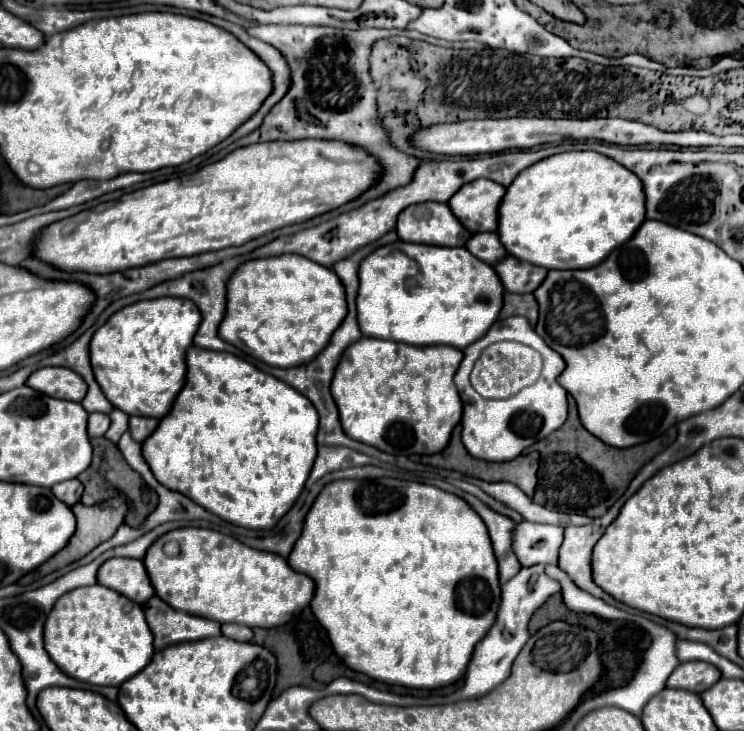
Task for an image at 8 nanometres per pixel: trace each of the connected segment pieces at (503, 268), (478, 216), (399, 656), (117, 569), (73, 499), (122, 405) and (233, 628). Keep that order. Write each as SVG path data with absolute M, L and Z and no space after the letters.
M509 255L507 261L495 265L495 269L505 291L509 293L533 293L547 277L547 269L519 261L513 255Z
M479 179L463 185L447 205L471 233L497 231L497 211L505 191L507 189L495 181Z
M385 477L385 479L375 479L375 481L343 479L343 481L333 481L325 485L325 489L317 495L313 507L309 509L305 517L303 533L299 541L295 543L287 561L295 571L301 571L315 581L317 591L311 601L311 611L329 633L333 649L343 659L343 663L373 679L381 679L381 681L397 683L405 687L415 687L415 689L437 689L437 687L447 687L447 685L457 683L467 671L467 663L473 657L475 645L493 627L497 611L499 611L499 603L501 603L497 561L495 561L495 553L491 551L491 539L487 533L487 527L483 525L483 519L461 497L447 493L443 489L437 489L437 487L425 485L425 483L417 483L417 481Z
M115 557L105 561L97 573L97 583L123 593L135 603L143 603L155 595L147 569L139 559Z
M69 479L69 481L63 481L63 483L57 483L53 487L53 493L65 501L67 505L75 505L79 499L81 499L81 493L83 493L83 483L79 479Z
M159 297L139 301L117 311L91 339L91 365L97 383L109 403L127 415L143 415L161 419L171 409L175 397L185 383L185 353L193 345L201 313L193 301L177 297Z
M229 623L229 625L223 625L223 635L231 637L235 641L249 641L253 637L253 631L249 627L245 627L245 625Z

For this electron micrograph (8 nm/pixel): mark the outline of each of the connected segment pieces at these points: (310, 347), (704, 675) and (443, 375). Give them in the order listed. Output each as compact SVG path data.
M299 255L267 257L243 263L227 283L227 297L227 317L219 327L219 337L223 337L249 357L283 369L313 361L329 345L331 335L347 315L347 301L339 277L331 269L315 261L307 261Z
M687 661L681 663L675 673L671 673L671 677L667 679L667 687L703 693L713 687L719 679L721 671L715 665L709 665L705 661Z
M361 337L345 349L331 381L331 393L339 407L343 431L355 441L373 445L393 455L441 453L451 439L451 431L461 421L461 399L453 385L453 375L461 363L461 357L463 351L449 345L411 347L387 339Z

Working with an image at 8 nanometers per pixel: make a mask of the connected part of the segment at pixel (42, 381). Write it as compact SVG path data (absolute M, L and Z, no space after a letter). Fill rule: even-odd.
M63 367L37 369L27 379L27 385L49 397L77 401L77 403L83 401L85 393L87 393L87 383L83 381L83 377L79 377L75 371L63 369Z

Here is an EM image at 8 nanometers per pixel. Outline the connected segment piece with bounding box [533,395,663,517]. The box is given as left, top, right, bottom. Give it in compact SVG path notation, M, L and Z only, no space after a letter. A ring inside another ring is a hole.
M571 395L569 417L565 425L539 441L535 447L541 453L541 467L533 501L547 509L561 509L563 513L577 513L587 517L601 517L607 513L607 509L625 493L635 473L663 449L659 439L631 449L613 449L605 445L581 425L577 403Z

